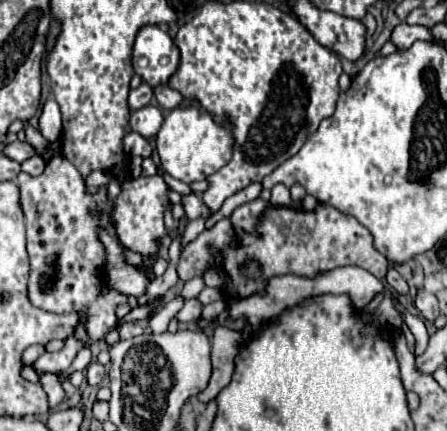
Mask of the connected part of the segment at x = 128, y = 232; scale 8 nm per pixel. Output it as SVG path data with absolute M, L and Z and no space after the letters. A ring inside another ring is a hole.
M152 176L152 178L136 178L136 180L124 182L124 188L120 192L120 198L118 198L118 204L114 210L114 224L116 224L116 232L118 232L120 240L128 248L132 248L140 254L156 252L154 238L164 236L164 212L166 212L168 204L170 204L168 184L164 182L164 178Z

